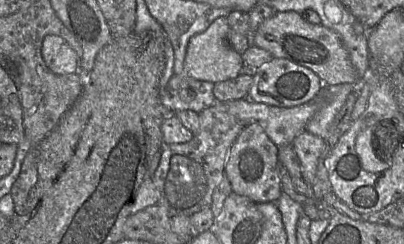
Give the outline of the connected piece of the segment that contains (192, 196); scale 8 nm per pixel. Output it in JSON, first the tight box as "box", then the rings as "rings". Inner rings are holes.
{"box":[153,103,244,217],"rings":[[[215,103],[199,113],[199,131],[186,143],[164,145],[159,165],[153,174],[154,185],[158,190],[157,205],[163,207],[169,217],[192,216],[194,213],[210,207],[212,194],[221,181],[229,151],[241,133],[244,125],[226,111],[226,105]]]}

